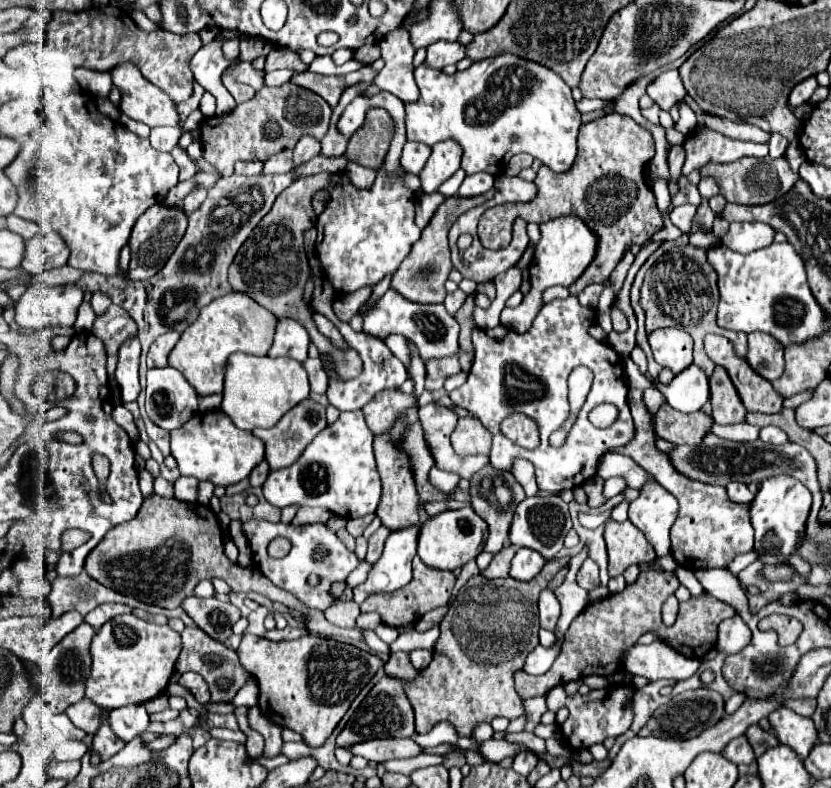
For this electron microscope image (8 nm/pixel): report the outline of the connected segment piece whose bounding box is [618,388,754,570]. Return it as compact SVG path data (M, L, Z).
M630 388L630 410L636 422L636 436L634 436L634 442L626 446L626 450L618 450L618 452L632 456L646 472L650 472L678 500L680 504L678 518L670 530L674 560L682 568L688 568L688 570L724 568L728 562L734 560L734 556L750 552L754 548L754 528L750 526L750 506L732 502L724 486L696 482L674 468L670 456L656 446L654 416L644 404L644 392L638 388Z

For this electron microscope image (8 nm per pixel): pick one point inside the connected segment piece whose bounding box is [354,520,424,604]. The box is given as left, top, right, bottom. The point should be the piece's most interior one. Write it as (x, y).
(394, 570)

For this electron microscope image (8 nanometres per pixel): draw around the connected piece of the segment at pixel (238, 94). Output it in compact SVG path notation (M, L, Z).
M224 76L224 78L222 78L222 84L224 84L224 86L228 88L228 92L234 96L236 104L248 102L248 100L250 100L250 98L254 98L254 94L256 94L256 90L254 90L254 88L250 88L248 84L240 84L240 82L232 80L230 76Z

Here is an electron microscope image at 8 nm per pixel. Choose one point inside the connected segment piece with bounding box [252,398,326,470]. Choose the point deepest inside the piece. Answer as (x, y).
(286, 441)

